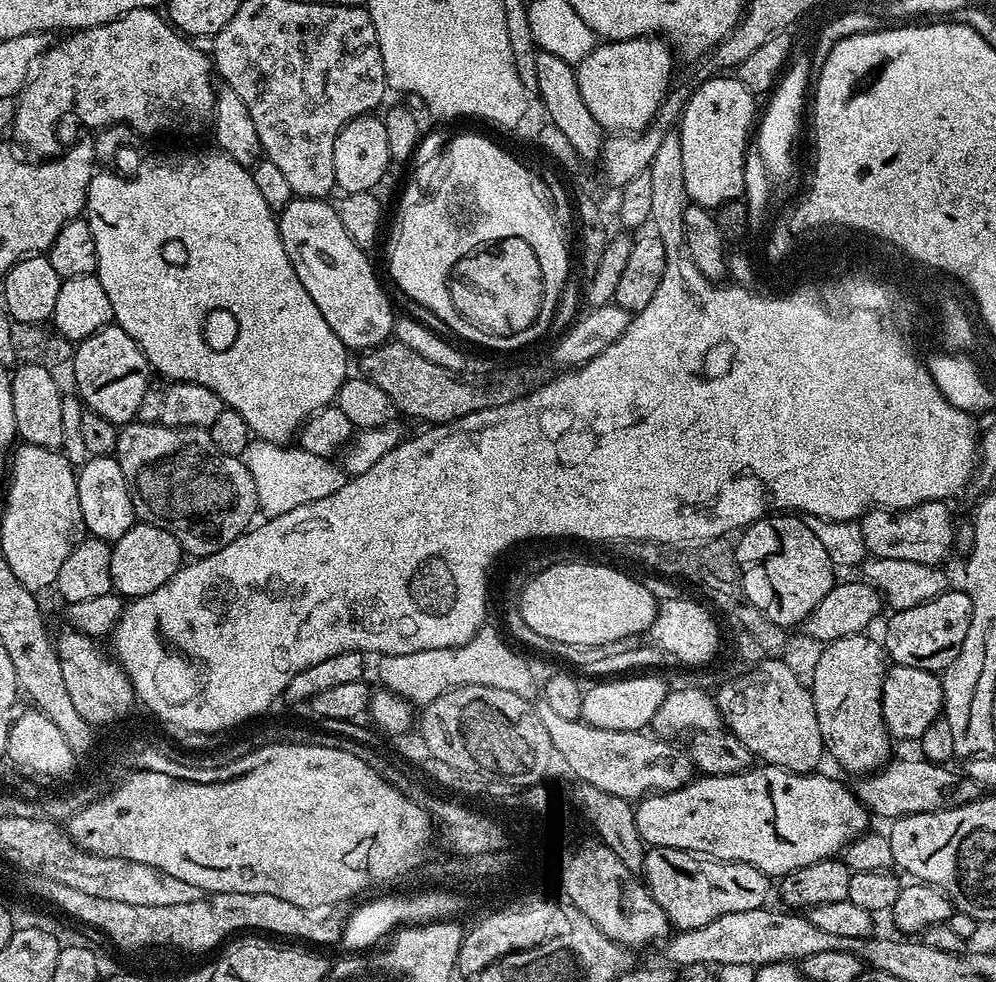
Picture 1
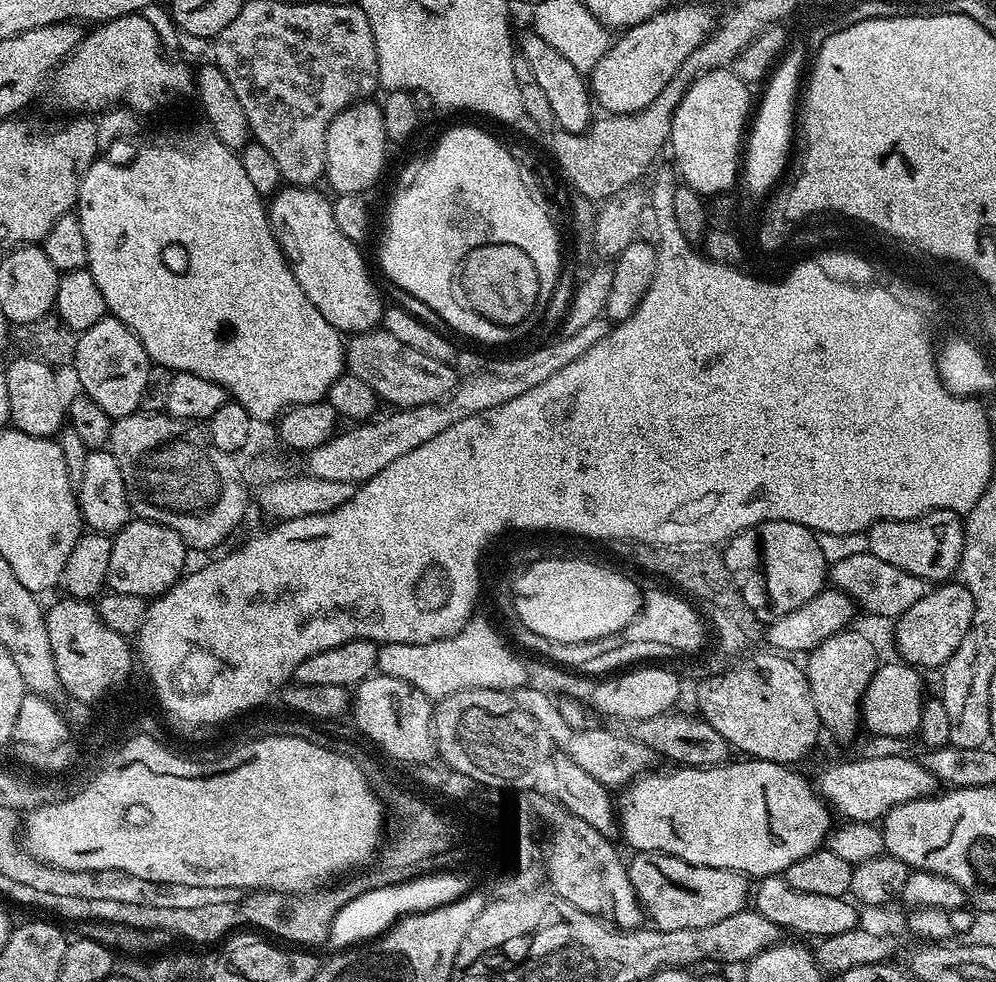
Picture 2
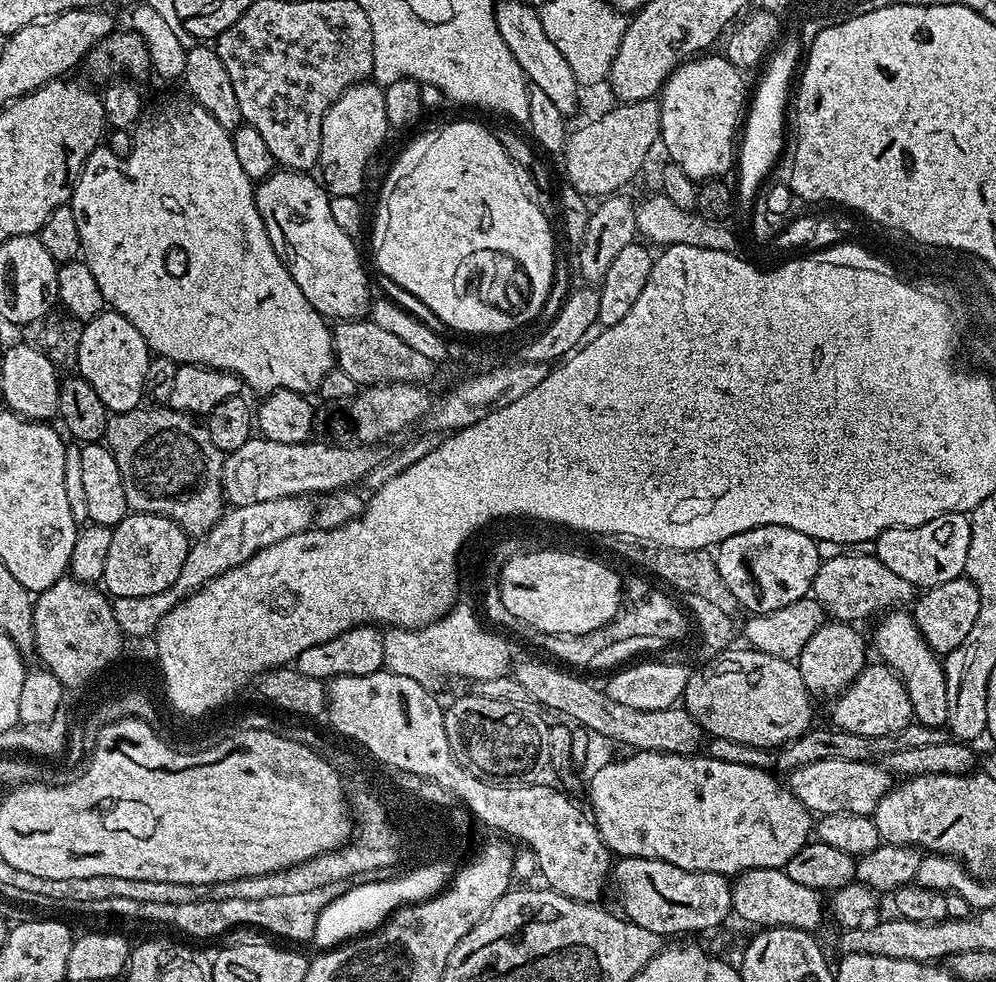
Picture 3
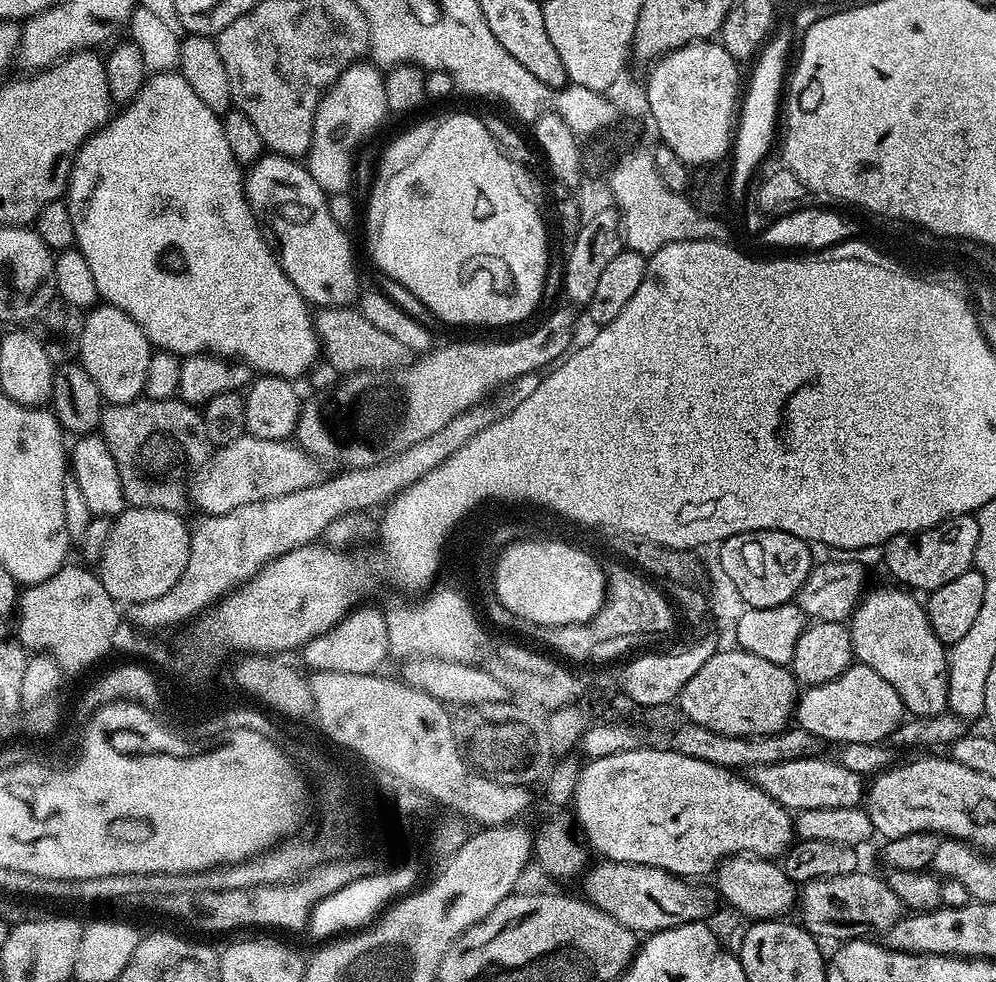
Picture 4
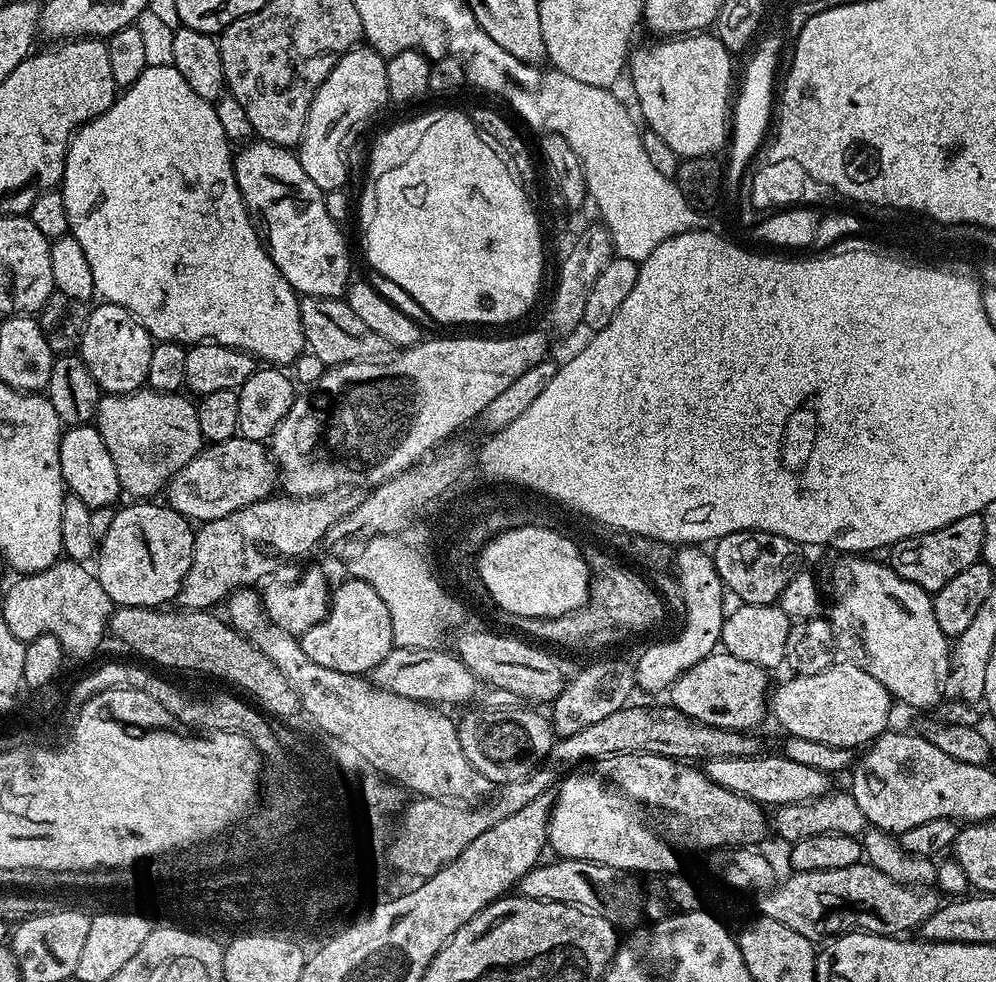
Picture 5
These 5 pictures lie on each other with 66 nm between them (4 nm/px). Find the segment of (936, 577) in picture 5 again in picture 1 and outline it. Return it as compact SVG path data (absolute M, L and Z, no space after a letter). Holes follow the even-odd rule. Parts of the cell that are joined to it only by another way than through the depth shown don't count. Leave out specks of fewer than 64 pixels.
M931 500L913 508L870 508L858 521L862 538L875 558L902 558L902 562L922 562L943 565L948 551L954 548L954 523L949 505L943 500Z

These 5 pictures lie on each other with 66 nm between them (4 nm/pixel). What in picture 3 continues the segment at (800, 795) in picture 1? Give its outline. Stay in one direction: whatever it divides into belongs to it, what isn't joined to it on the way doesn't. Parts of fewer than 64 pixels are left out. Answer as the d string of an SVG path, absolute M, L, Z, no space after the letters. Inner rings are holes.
M633 751L625 760L616 760L613 764L604 764L592 776L588 784L588 800L592 803L590 816L600 832L601 840L612 854L617 857L637 856L638 858L658 858L662 862L670 862L674 866L682 866L682 870L694 870L695 872L717 872L723 876L732 878L746 868L783 868L798 850L802 850L804 844L809 843L814 832L814 816L809 812L798 798L794 798L792 791L783 783L775 780L767 768L755 768L754 766L734 766L730 762L718 762L707 754L695 754L679 756L677 753L641 752Z

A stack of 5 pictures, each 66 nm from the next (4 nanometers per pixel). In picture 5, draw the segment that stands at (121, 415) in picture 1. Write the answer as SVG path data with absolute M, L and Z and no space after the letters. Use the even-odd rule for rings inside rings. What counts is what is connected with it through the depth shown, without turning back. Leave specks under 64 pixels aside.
M107 302L97 305L89 311L84 324L78 355L86 362L90 374L94 374L94 382L98 382L101 393L139 392L148 382L146 369L150 367L153 338L142 322L135 320L122 306Z

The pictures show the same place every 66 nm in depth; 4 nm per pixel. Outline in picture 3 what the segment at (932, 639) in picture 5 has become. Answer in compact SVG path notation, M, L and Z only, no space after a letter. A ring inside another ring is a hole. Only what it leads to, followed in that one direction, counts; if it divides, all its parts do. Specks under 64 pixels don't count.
M893 610L879 621L876 628L876 652L881 661L894 669L906 686L915 723L931 728L947 725L950 705L946 699L946 678L941 657L922 638L911 611Z

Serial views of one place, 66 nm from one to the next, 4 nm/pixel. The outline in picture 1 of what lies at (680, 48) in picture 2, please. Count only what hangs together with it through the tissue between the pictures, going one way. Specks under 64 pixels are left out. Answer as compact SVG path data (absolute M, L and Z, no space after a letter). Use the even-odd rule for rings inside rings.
M659 36L597 43L596 49L575 65L582 102L605 133L642 133L658 114L673 87L671 47Z

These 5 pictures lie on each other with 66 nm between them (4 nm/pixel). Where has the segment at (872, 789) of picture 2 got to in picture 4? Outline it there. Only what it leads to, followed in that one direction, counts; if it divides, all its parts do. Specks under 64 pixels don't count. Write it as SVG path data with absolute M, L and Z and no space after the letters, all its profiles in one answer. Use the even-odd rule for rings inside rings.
M823 755L794 758L790 762L774 762L770 766L758 766L751 769L750 779L761 788L774 802L793 813L806 810L828 810L842 806L857 807L866 795L865 777L854 770L846 770L839 759L824 760Z

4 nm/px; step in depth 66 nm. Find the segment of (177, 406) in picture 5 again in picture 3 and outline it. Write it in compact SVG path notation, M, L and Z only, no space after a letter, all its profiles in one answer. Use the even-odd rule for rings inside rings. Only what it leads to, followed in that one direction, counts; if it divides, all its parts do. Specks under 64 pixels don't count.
M167 406L148 407L109 415L104 435L118 462L129 509L170 518L190 538L205 536L226 511L225 453L210 442L207 427L197 417Z

